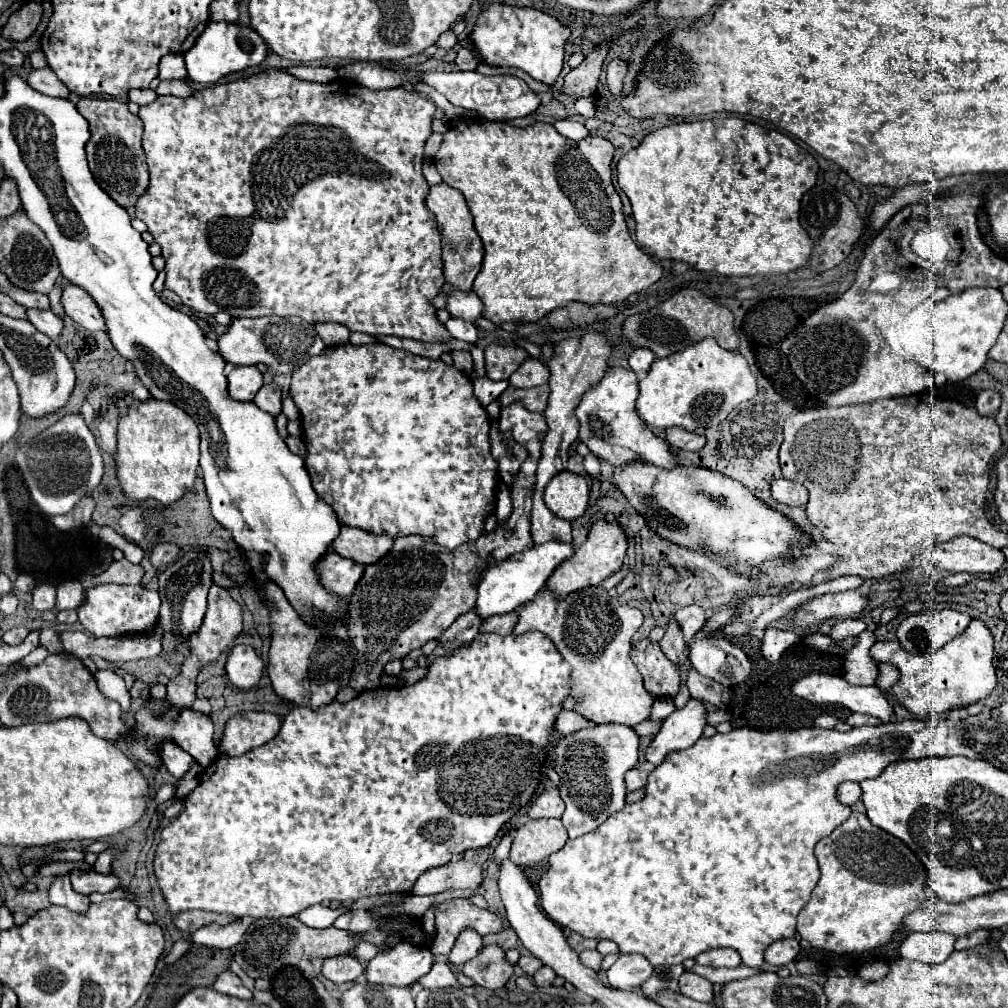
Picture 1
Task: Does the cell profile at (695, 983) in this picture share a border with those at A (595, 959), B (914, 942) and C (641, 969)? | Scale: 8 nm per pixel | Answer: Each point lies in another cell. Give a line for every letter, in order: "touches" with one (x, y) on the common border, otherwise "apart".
A: apart
B: apart
C: apart

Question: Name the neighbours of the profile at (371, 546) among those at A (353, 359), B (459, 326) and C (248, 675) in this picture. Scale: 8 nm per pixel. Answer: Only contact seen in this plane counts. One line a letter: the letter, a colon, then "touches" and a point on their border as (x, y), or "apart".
A: touches (367, 532)
B: apart
C: apart

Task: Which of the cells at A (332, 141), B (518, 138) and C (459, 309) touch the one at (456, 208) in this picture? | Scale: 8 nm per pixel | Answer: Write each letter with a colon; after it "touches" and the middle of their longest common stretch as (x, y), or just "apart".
A: touches (439, 235)
B: touches (473, 225)
C: touches (460, 290)

